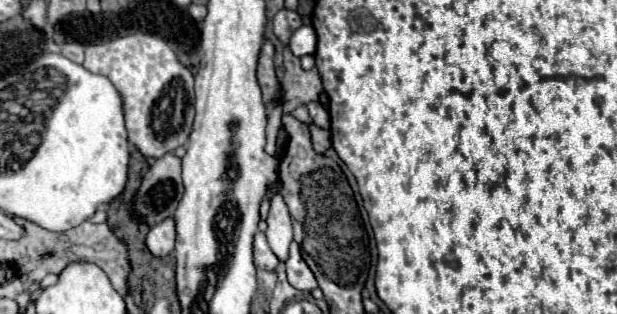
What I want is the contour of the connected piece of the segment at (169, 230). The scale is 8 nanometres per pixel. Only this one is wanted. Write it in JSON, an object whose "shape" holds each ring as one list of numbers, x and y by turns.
{"shape":[[168,217,168,219,156,223,148,231,146,245,152,255,164,257,170,251,174,251,174,237,176,237,176,223,174,223,174,217]]}

